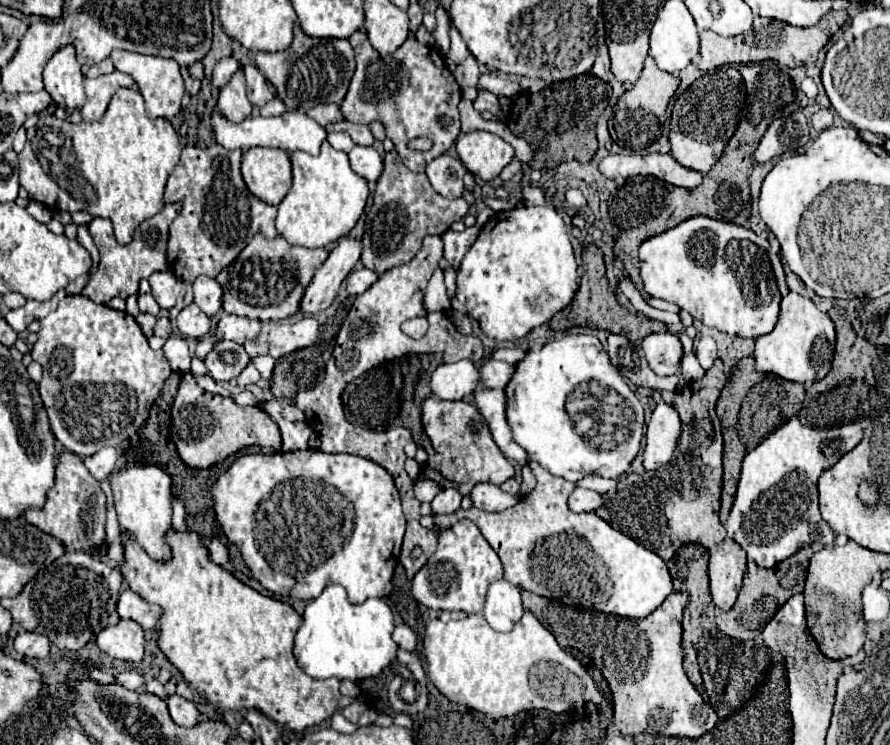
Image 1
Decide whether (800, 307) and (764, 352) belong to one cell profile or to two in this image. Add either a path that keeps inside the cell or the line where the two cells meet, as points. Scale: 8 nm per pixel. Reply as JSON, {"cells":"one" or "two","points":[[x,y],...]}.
{"cells":"one","points":[[791,334]]}

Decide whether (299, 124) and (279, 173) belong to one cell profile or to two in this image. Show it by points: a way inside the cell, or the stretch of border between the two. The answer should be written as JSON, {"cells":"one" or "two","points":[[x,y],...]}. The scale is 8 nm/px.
{"cells":"two","points":[[243,152],[247,151],[248,149],[251,149],[252,147],[273,147],[276,149],[283,149],[284,151],[289,152]]}

